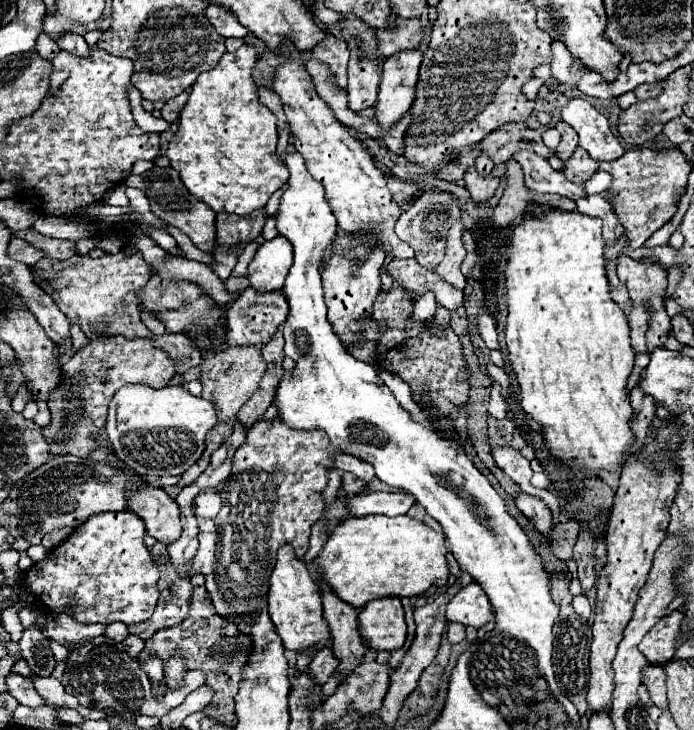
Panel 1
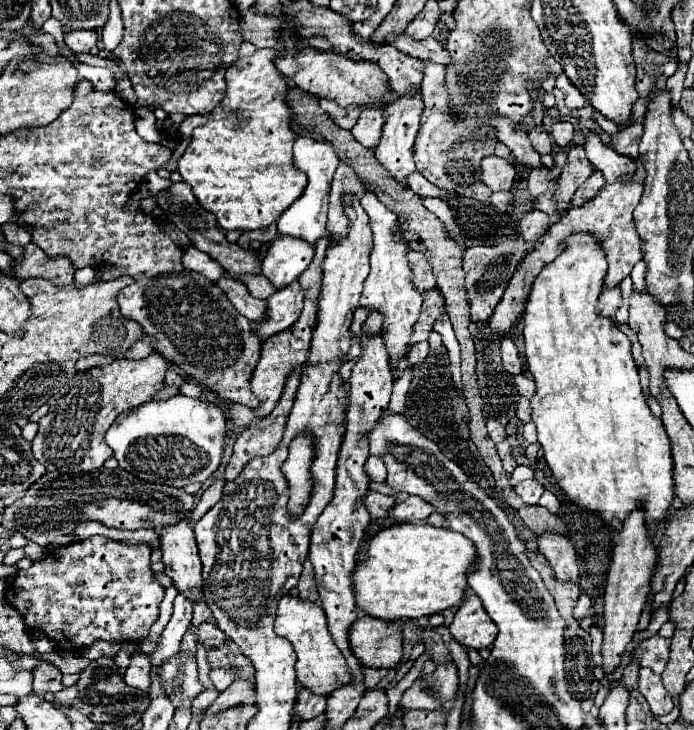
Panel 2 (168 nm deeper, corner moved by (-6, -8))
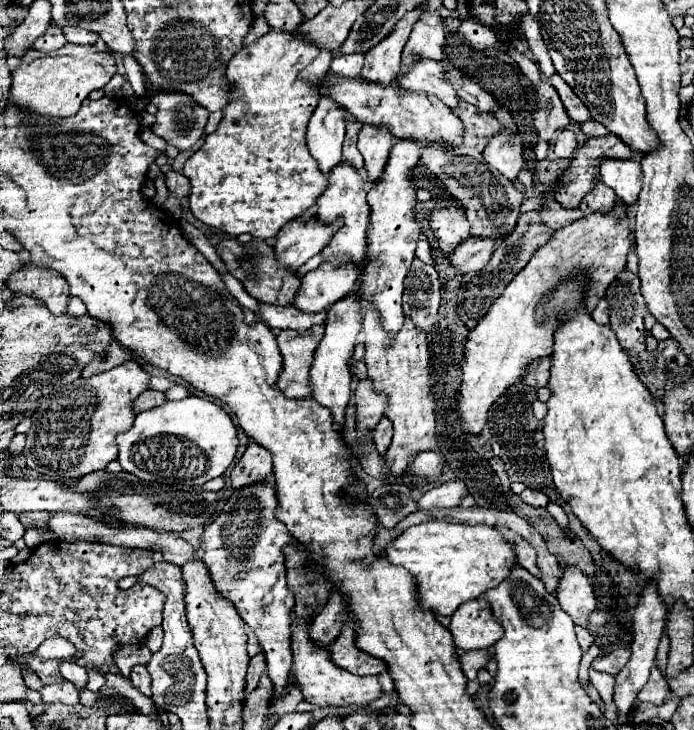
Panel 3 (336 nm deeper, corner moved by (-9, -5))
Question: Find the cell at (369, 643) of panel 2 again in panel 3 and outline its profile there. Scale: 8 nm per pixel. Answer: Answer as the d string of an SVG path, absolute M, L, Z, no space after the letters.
M352 623L344 625L340 635L336 637L336 641L330 645L330 659L340 669L346 669L346 671L350 671L354 675L362 675L362 677L380 675L382 671L386 671L386 665L380 659L370 657L370 655L362 653L360 649L356 649Z

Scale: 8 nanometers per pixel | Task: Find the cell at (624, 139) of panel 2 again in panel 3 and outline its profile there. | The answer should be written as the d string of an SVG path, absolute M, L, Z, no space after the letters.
M604 135L604 137L596 137L596 139L586 139L584 145L572 155L568 167L558 175L558 181L562 183L562 189L558 189L554 193L554 199L564 207L564 209L576 209L580 205L580 201L594 189L594 185L600 179L600 163L604 159L632 159L634 153L626 149L626 145L616 139L614 135Z

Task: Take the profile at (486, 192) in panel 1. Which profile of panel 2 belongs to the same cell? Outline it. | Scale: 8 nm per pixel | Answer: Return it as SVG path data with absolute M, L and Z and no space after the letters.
M487 156L481 162L481 182L491 188L491 192L501 192L501 190L511 190L515 182L515 168L497 156Z

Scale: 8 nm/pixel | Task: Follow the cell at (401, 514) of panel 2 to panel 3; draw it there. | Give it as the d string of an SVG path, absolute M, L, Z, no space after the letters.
M446 481L438 487L432 487L418 501L418 509L434 509L434 507L458 507L466 497L464 481Z

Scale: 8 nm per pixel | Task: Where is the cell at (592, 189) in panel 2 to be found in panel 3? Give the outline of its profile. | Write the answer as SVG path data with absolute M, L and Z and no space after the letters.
M598 181L596 189L592 189L592 193L588 193L588 197L584 197L584 201L580 203L580 211L586 213L586 215L588 213L606 215L606 213L610 213L614 209L616 201L618 201L616 193L612 193L612 189L604 187L602 181Z

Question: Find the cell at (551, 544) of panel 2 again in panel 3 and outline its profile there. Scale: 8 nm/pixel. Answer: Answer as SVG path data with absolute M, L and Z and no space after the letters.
M572 565L564 569L556 597L560 601L560 607L572 617L576 625L588 627L588 615L596 609L596 597L584 573L572 569Z

